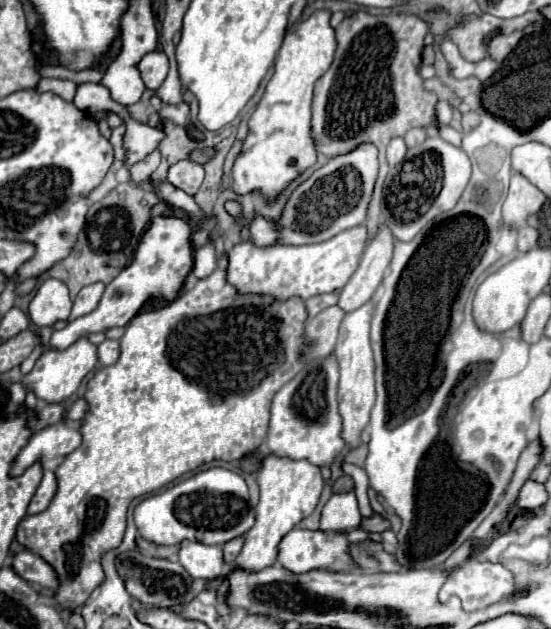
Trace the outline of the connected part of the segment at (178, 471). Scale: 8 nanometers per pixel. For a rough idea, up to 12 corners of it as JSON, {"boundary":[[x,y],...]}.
{"boundary":[[212,276],[120,338],[16,540],[74,610],[136,496],[266,436],[304,302]]}

